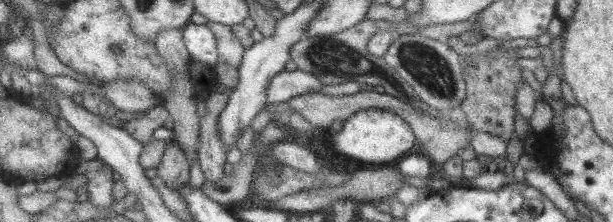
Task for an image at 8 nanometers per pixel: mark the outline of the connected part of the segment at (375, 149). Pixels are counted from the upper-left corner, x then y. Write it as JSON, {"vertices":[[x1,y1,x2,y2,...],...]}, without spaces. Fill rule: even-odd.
{"vertices":[[369,108,356,111,343,120,339,132,332,132,333,145,336,151,358,159,361,162,376,163,384,166,393,159,403,157,414,143,414,135,410,125,398,115,390,111]]}

